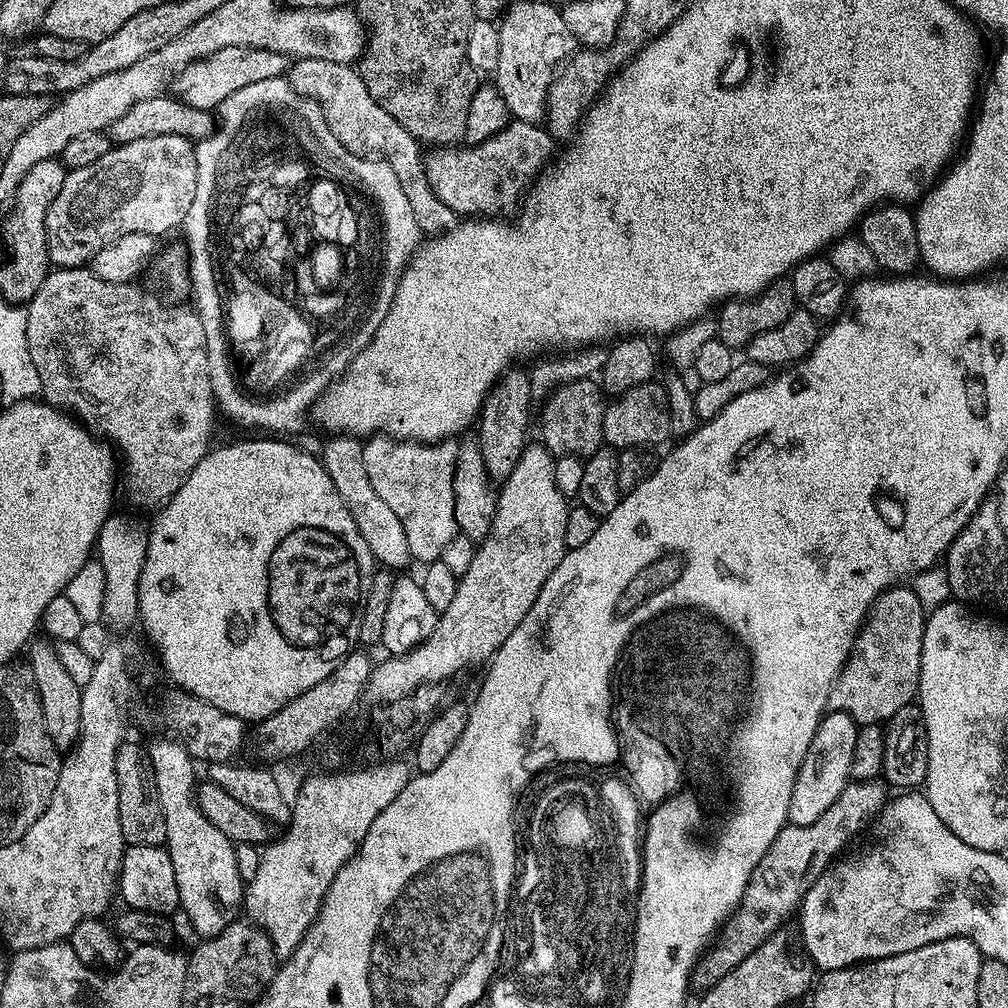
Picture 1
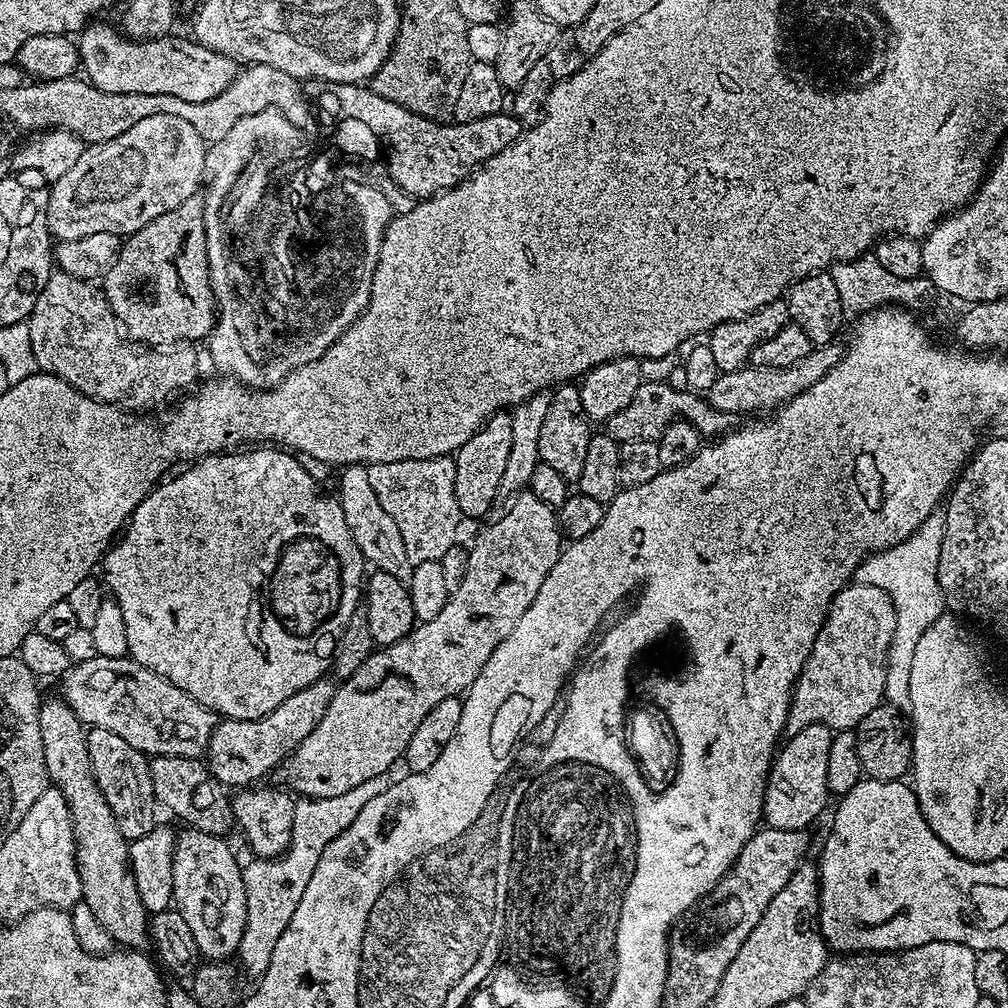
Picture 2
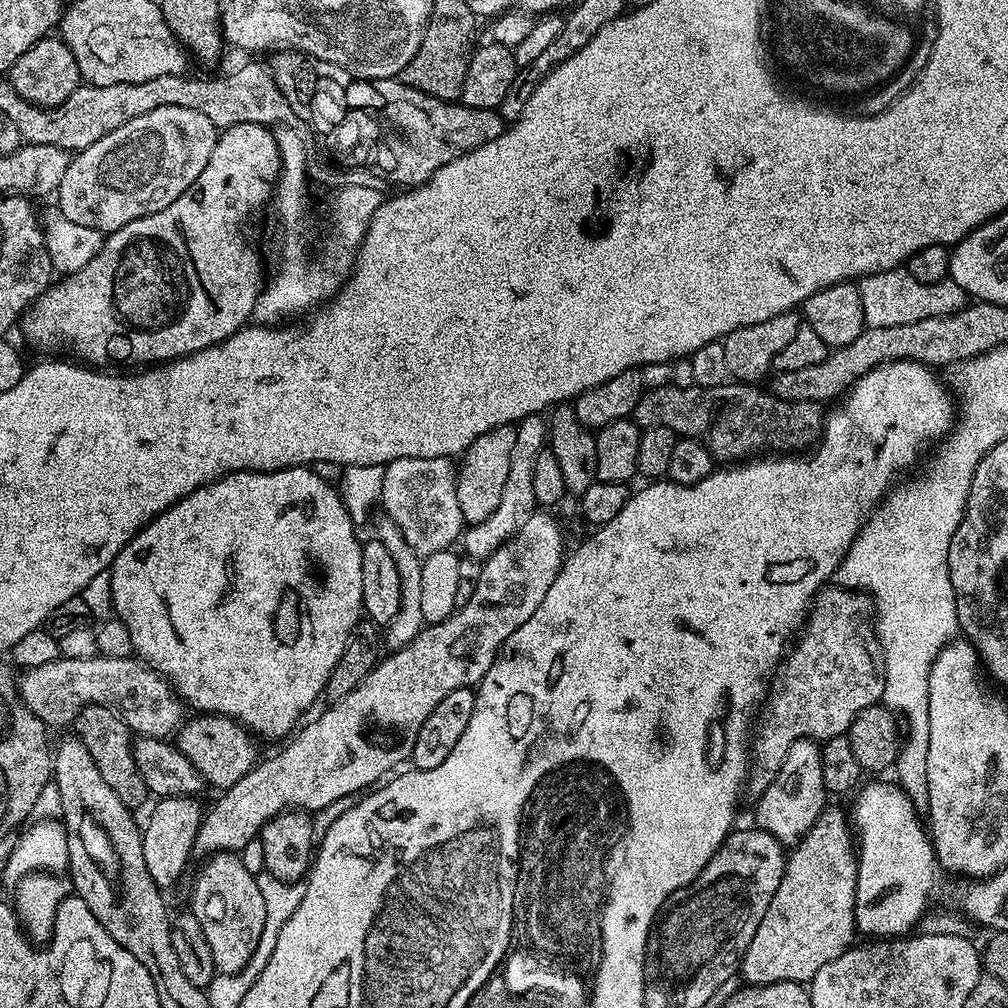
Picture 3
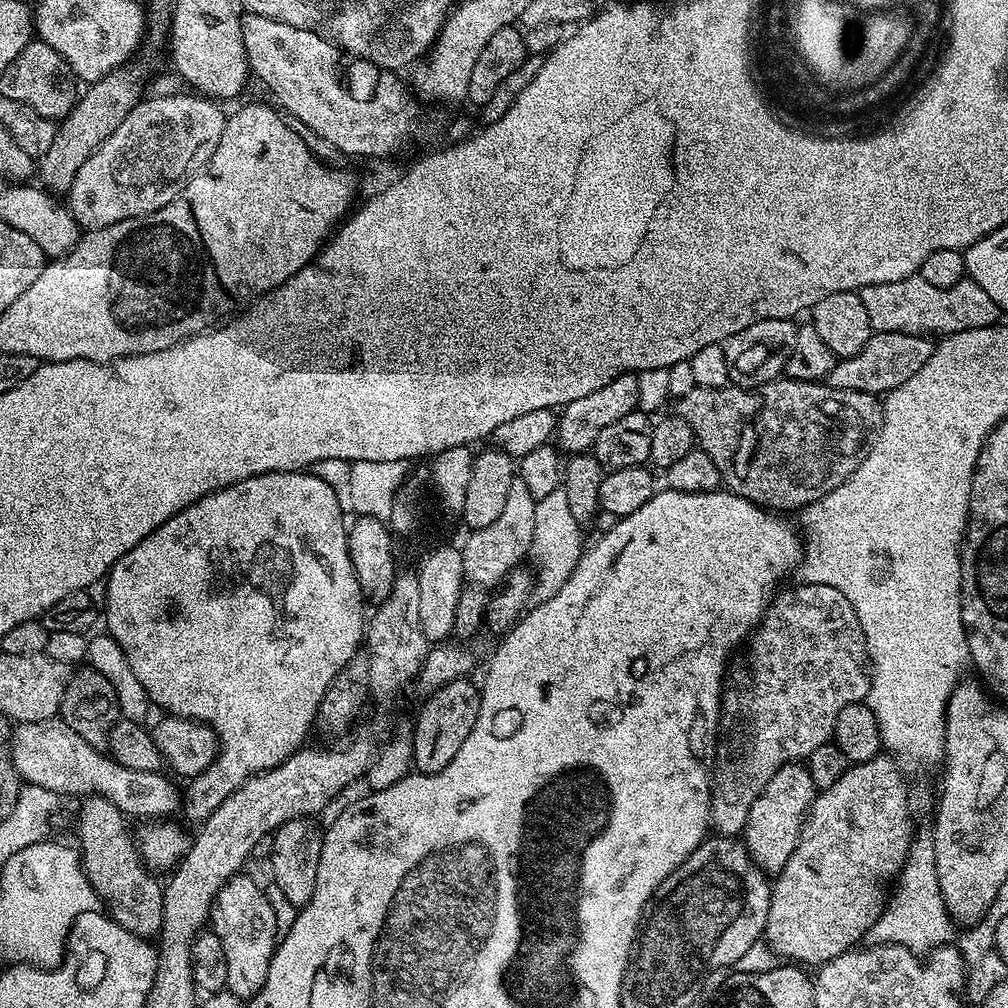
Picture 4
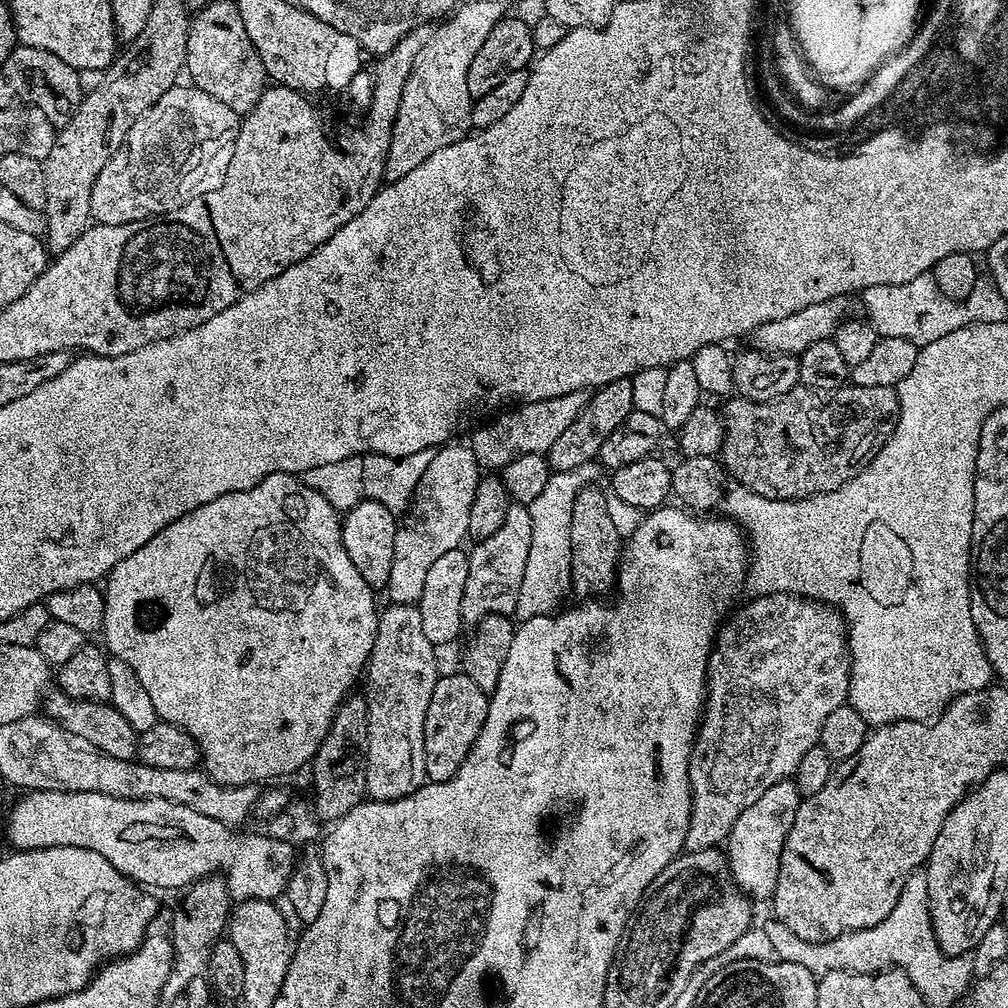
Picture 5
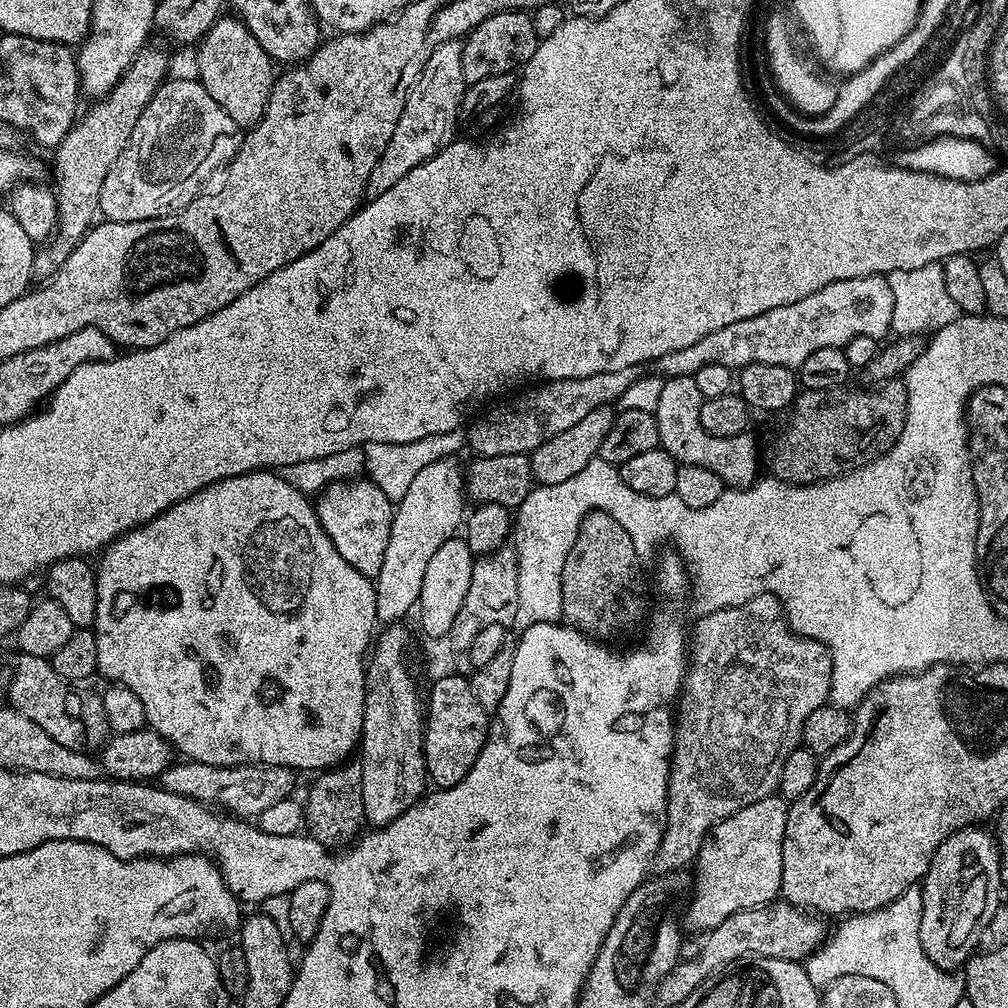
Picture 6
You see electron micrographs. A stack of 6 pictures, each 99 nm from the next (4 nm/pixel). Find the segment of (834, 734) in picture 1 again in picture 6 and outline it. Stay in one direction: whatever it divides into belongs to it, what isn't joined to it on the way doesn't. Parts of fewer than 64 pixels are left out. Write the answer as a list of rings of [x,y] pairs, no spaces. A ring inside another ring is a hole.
[[[773,794],[712,827],[694,861],[694,891],[686,908],[687,923],[689,920],[696,928],[711,930],[738,910],[761,908],[780,896],[782,842],[789,807],[787,799]]]

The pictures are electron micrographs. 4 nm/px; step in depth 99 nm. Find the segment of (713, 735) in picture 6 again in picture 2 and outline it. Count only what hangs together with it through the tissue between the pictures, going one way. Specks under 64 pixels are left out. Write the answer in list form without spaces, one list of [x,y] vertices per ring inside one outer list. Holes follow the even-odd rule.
[[[859,582],[849,583],[832,600],[828,615],[820,628],[812,652],[806,658],[804,668],[792,690],[792,702],[788,709],[789,733],[802,730],[811,724],[825,724],[833,730],[852,730],[870,714],[870,710],[879,708],[885,699],[884,683],[888,677],[888,648],[896,637],[896,604],[878,586]]]

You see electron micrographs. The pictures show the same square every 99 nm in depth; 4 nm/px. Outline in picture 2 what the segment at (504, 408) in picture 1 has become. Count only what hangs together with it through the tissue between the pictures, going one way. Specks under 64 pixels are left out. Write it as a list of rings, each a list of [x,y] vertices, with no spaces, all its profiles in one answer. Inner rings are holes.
[[[507,411],[496,412],[477,430],[463,446],[454,453],[454,496],[460,507],[461,517],[484,516],[492,508],[492,503],[500,496],[502,474],[506,471],[506,461],[510,455],[512,417]]]

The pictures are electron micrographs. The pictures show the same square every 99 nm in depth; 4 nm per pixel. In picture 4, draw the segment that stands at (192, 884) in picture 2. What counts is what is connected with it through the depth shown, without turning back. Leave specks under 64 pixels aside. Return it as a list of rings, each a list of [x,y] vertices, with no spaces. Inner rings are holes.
[[[245,874],[231,876],[218,890],[216,901],[212,903],[210,931],[222,942],[226,956],[227,991],[233,992],[241,1002],[247,1002],[262,990],[266,974],[270,974],[270,962],[276,952],[278,933],[274,910],[268,901],[267,891],[259,888]]]

